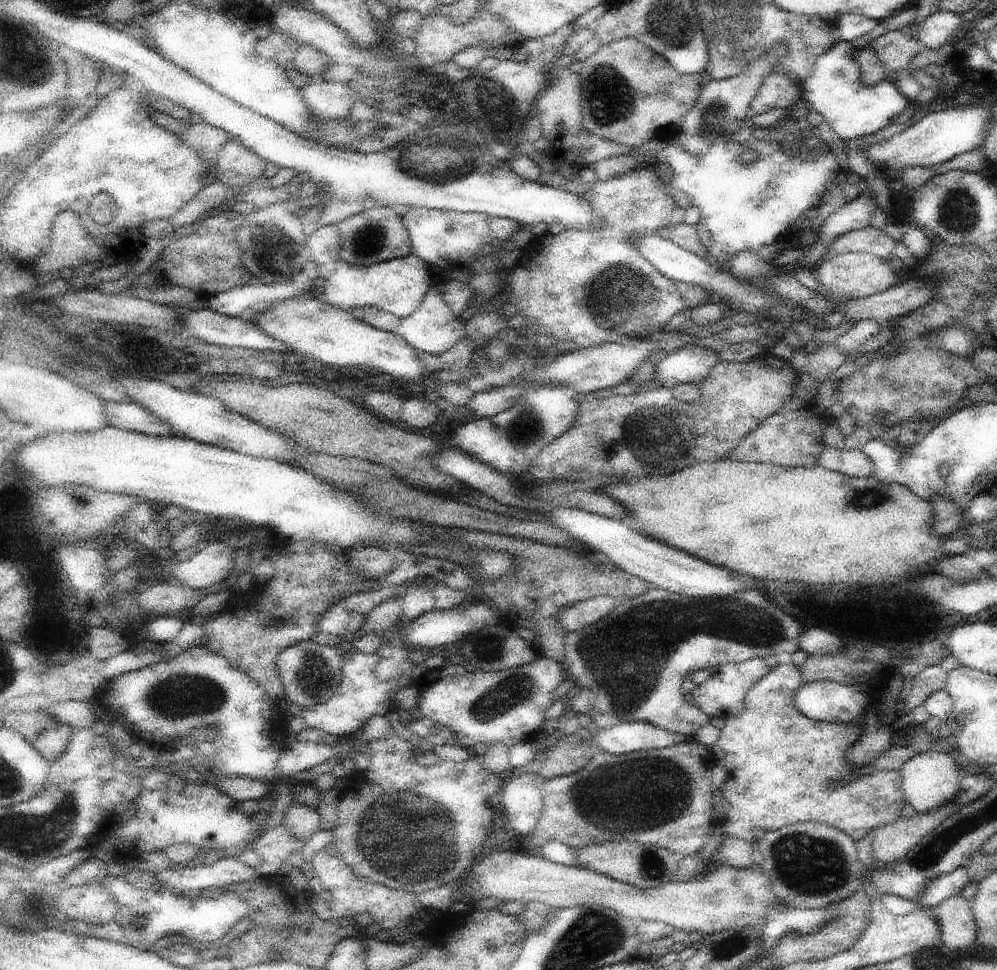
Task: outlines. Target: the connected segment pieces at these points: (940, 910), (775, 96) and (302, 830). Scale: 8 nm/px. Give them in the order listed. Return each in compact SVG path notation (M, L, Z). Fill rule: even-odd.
M962 892L944 899L944 902L940 902L932 910L940 924L943 945L950 952L964 952L978 943L978 927L972 910L972 900L966 900Z
M773 72L765 78L751 104L751 114L764 114L772 108L788 109L801 98L801 85L793 84L785 74Z
M292 802L284 818L286 828L302 841L308 841L316 832L321 830L322 818L318 808L302 804L302 802Z

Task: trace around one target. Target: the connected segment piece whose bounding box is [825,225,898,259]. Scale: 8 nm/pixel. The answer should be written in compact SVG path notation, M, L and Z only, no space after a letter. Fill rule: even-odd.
M870 225L860 230L847 232L842 238L836 238L834 244L830 244L830 250L825 258L831 259L837 254L860 251L887 259L893 253L896 244L898 241L888 236L885 231Z

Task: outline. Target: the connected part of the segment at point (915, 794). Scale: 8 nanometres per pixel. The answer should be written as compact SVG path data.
M932 748L912 756L901 768L902 788L906 803L910 804L916 812L926 814L930 810L938 810L940 806L951 805L954 796L960 790L960 782L965 772L954 759L955 752L942 751Z

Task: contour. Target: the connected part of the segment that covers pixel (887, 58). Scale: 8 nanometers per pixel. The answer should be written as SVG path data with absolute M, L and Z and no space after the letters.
M900 29L886 32L873 40L871 45L887 72L912 67L921 49L915 38Z

